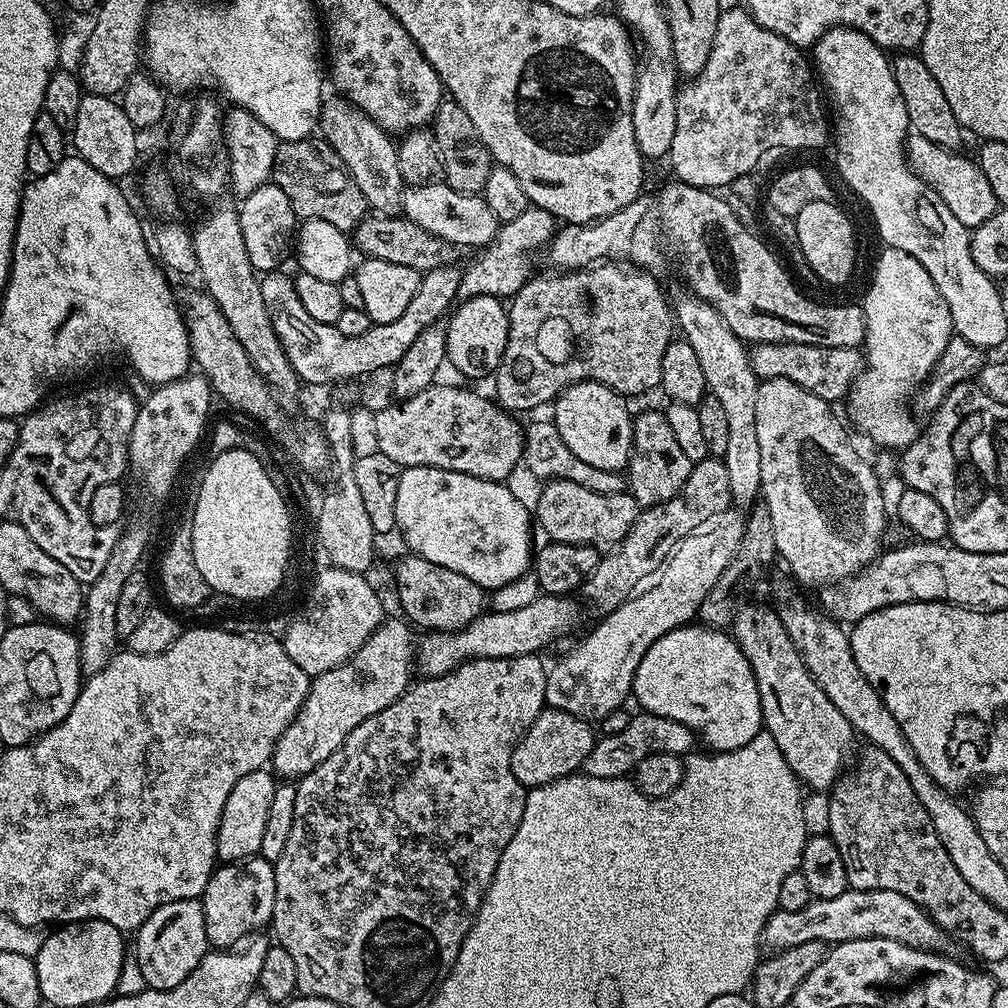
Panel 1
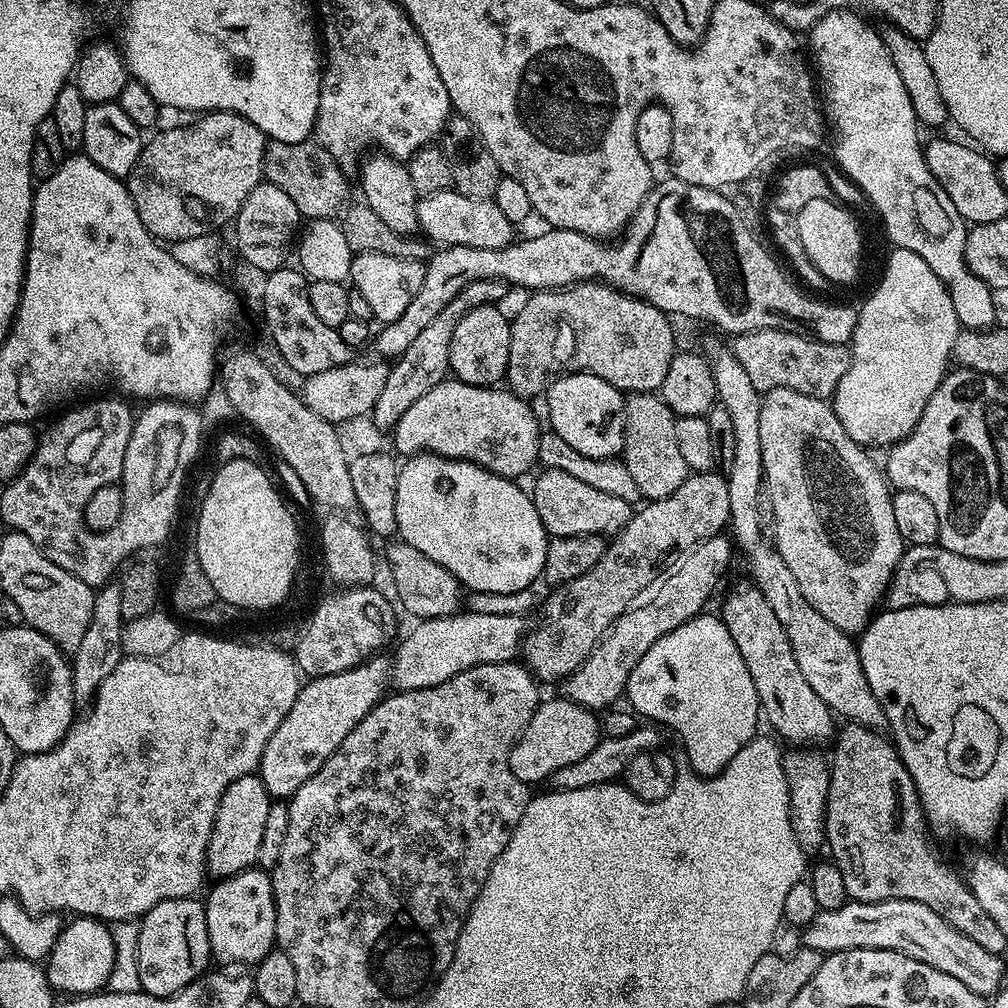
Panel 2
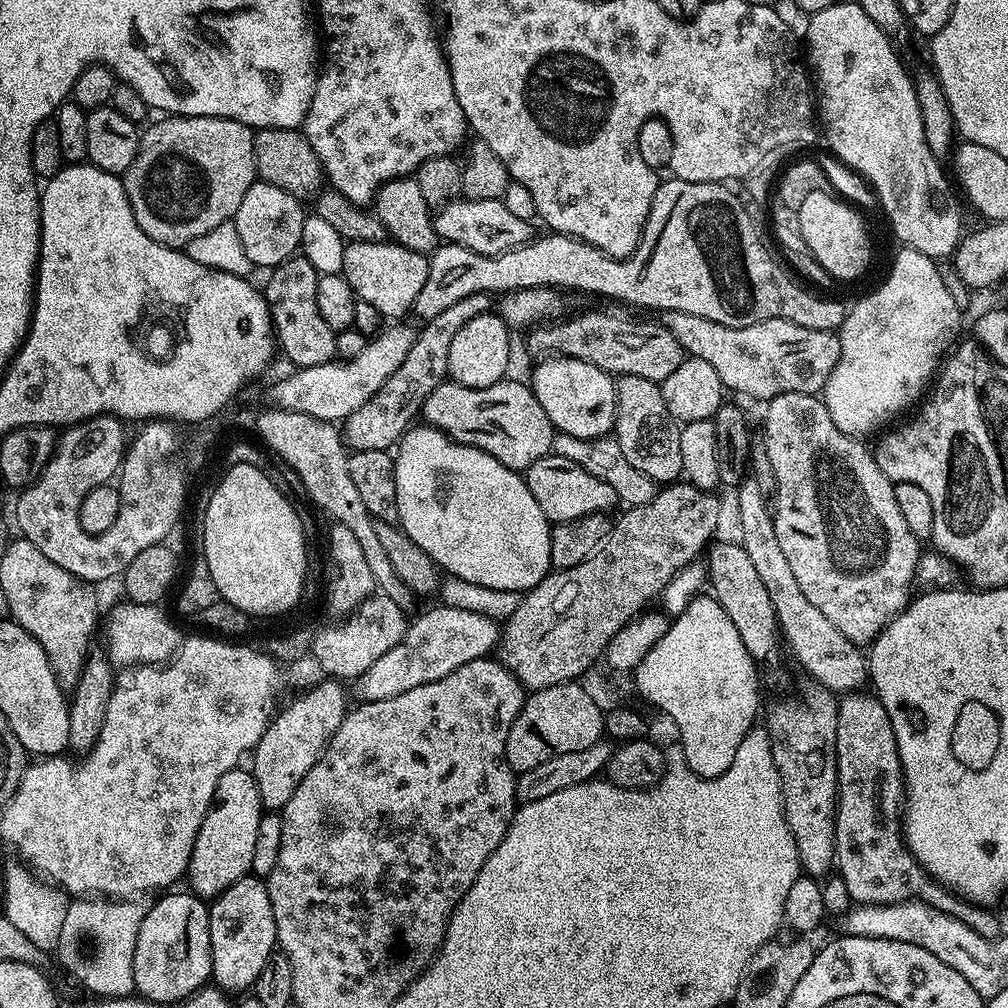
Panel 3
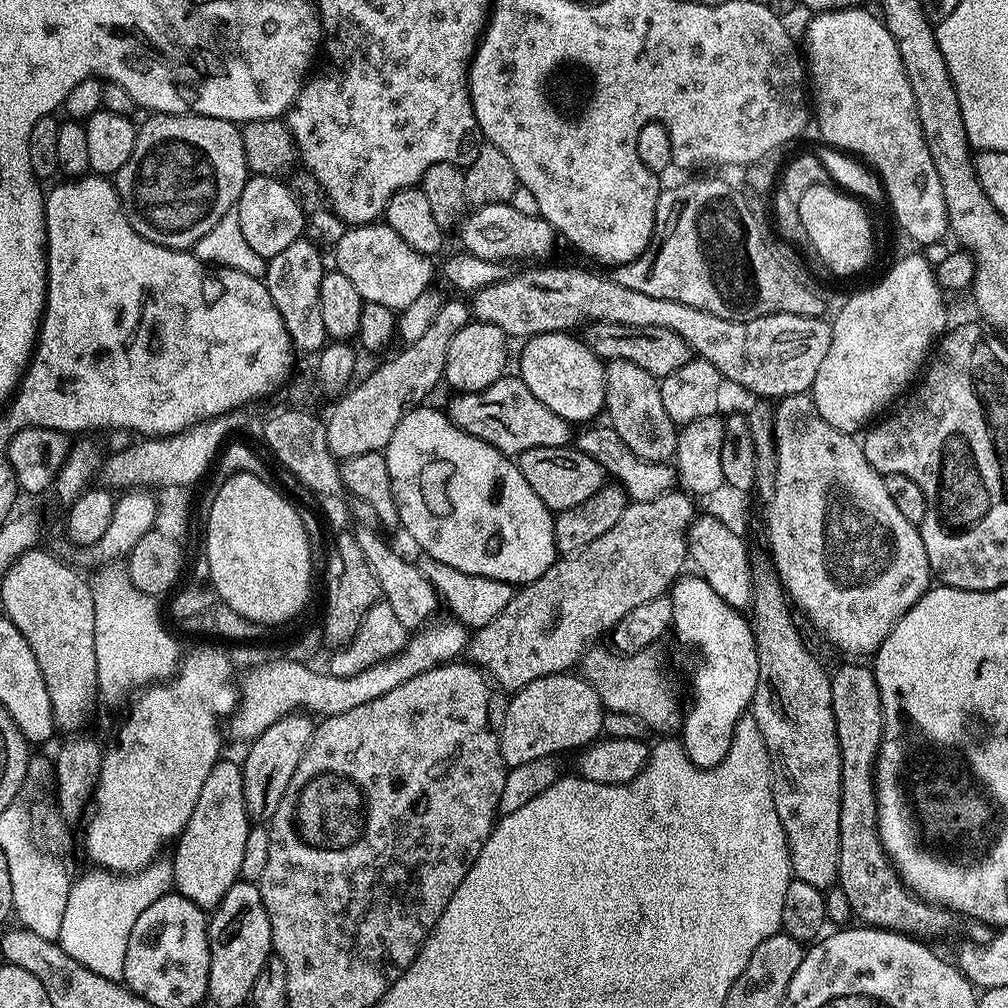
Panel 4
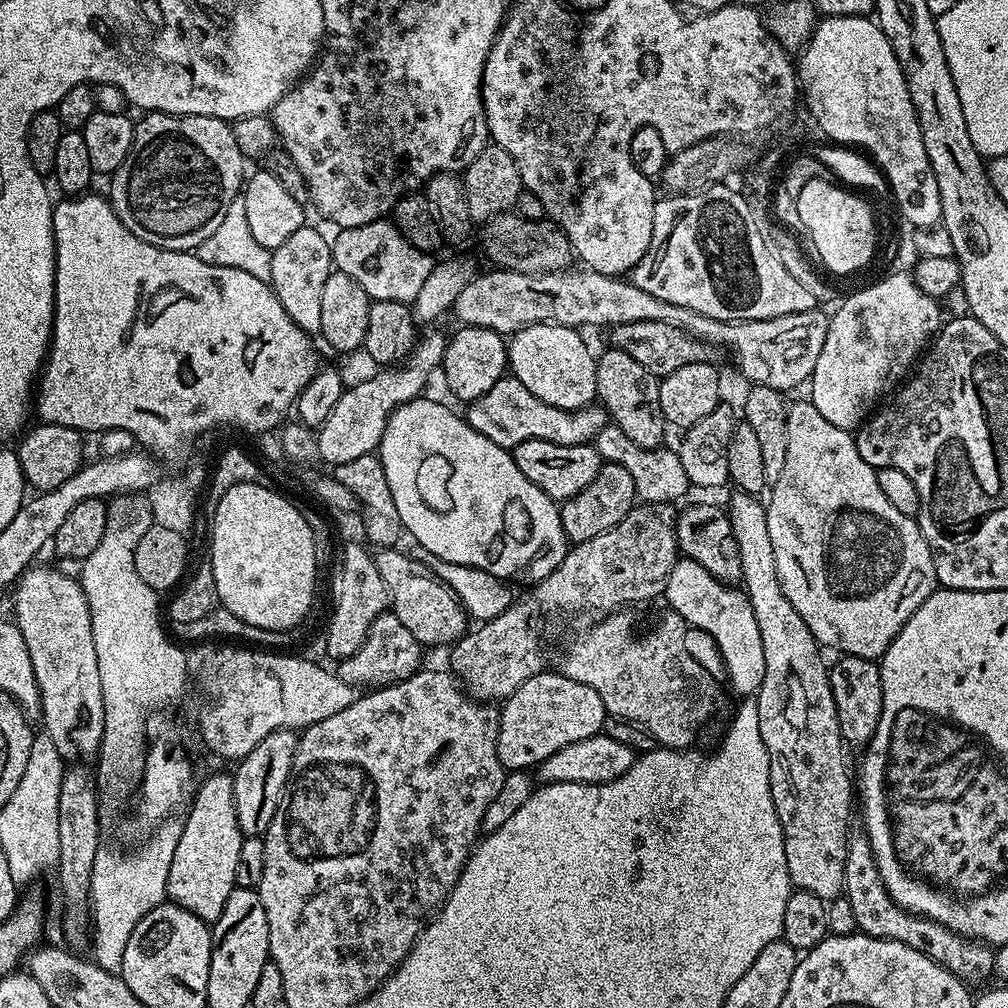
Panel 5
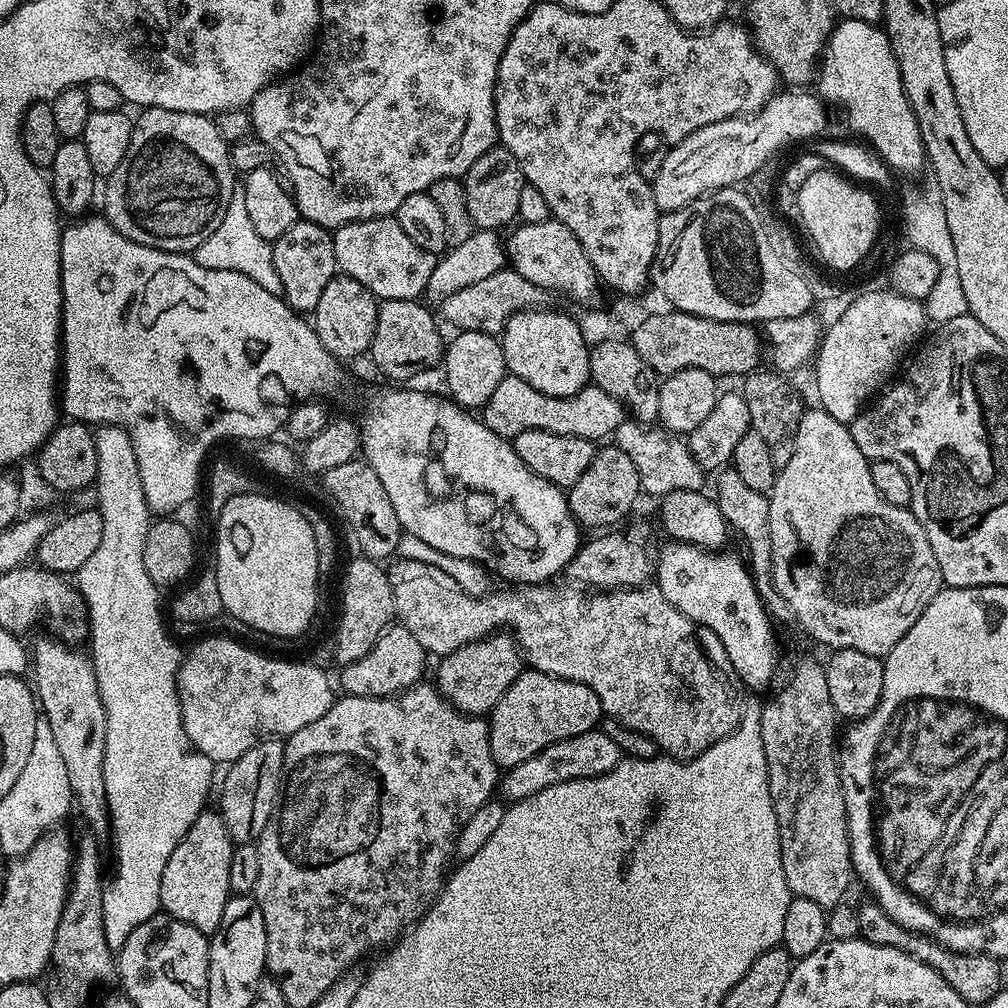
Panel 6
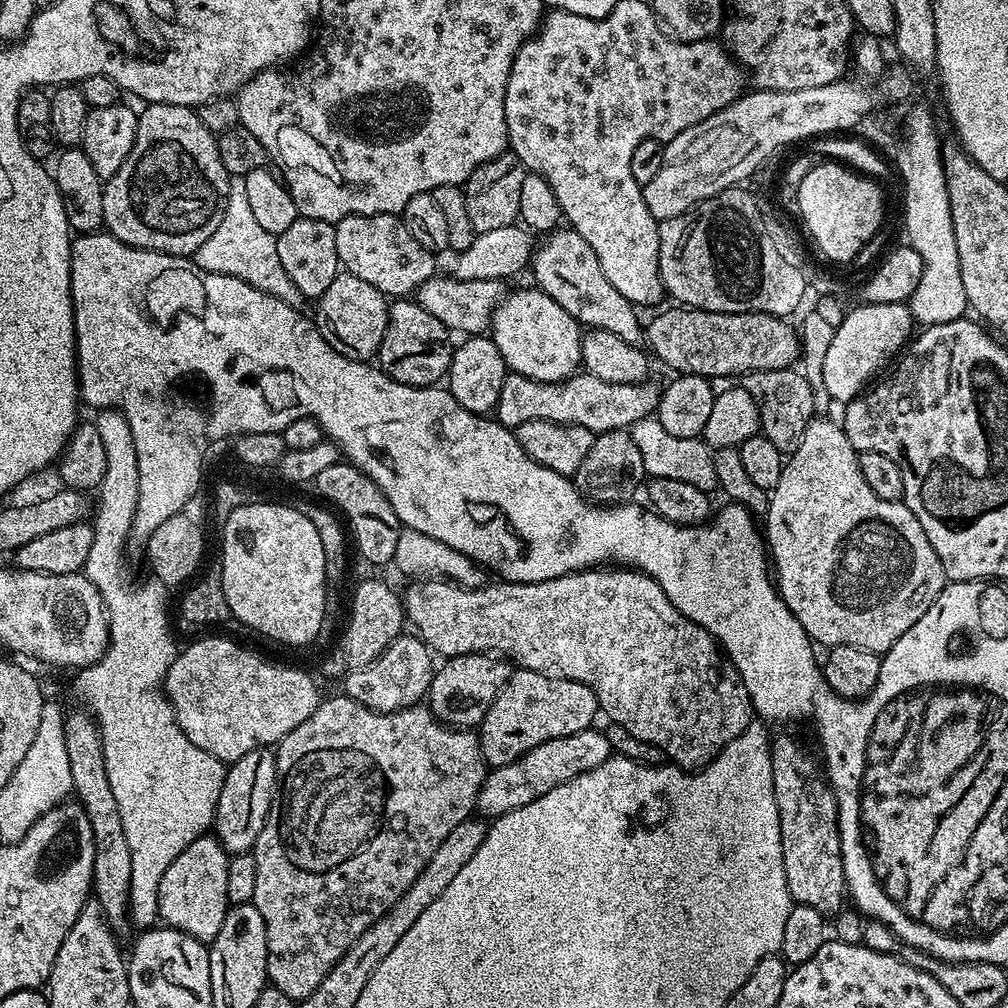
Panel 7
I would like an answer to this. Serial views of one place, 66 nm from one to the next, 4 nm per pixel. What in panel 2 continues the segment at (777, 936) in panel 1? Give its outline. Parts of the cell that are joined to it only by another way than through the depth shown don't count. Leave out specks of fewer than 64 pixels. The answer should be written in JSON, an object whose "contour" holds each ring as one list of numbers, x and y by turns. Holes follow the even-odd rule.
{"contour":[[848,900,837,908,817,912,803,925,802,932,803,947,812,948,821,954,841,952,847,948,886,948,904,952,958,978,963,984,970,986,970,990,985,998,998,992,1005,983,1005,957,1001,953,980,946,974,938,942,918,942,914,930,910,930,906,917,900]]}

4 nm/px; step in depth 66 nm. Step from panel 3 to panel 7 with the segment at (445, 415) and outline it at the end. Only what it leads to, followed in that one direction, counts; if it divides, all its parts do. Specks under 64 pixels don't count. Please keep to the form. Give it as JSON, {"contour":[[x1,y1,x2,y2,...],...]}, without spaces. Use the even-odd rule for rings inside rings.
{"contour":[[583,370,558,382,540,382,513,372,502,382,502,394,498,394,494,416,502,426,513,430,522,426,522,422,550,420,559,424,586,426,586,430,597,434,616,432,631,429,634,422,653,415,660,405,660,394,661,389,655,388,652,382,602,382,602,378,594,378]]}

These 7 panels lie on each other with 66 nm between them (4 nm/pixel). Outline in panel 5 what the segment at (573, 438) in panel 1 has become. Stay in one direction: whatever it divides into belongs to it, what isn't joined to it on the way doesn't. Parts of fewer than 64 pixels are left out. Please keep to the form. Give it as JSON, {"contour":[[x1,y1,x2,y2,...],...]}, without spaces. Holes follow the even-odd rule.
{"contour":[[531,324,507,341,508,368,534,398,562,410,587,408,597,399,596,356,575,328,561,324]]}

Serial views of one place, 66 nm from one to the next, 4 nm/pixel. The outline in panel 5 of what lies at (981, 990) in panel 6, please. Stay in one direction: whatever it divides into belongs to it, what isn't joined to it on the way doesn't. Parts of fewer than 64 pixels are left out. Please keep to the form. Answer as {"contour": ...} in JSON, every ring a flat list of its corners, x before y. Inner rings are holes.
{"contour":[[860,830,853,831,848,837,846,874,842,895,850,902,854,910,854,922,863,935,902,942,902,946,910,946,912,950,926,954,969,986,980,984,983,980,993,979,996,952,989,945,951,932,946,926,928,920,925,916,916,916,913,912,907,912,894,902,894,898,890,898,880,877,868,837]]}

